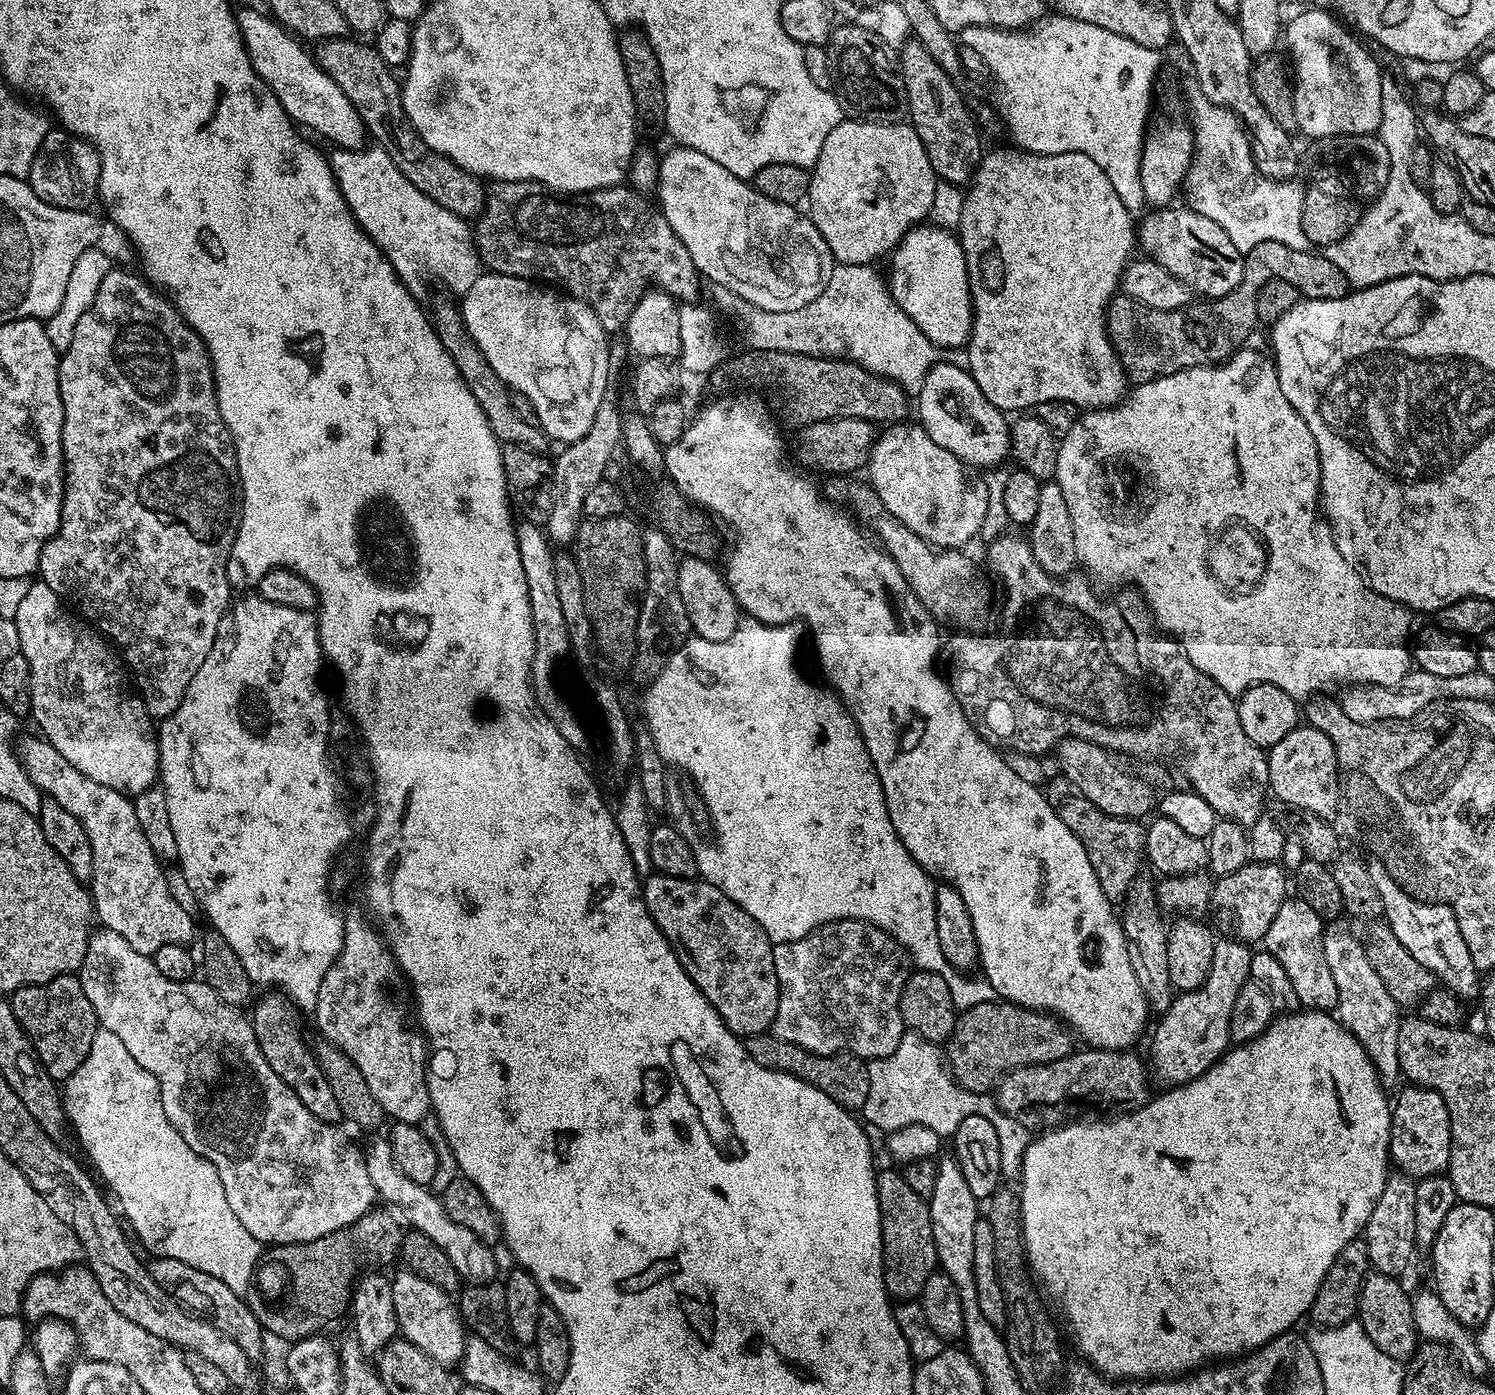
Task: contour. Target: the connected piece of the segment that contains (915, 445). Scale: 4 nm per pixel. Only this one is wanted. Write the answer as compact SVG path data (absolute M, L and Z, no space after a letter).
M901 422L894 424L883 429L882 435L877 439L876 445L872 447L872 452L868 455L866 463L866 473L868 472L867 479L872 485L872 489L878 494L878 498L886 506L886 510L890 512L901 524L904 524L925 541L925 543L932 546L934 549L963 549L964 543L975 534L980 528L980 519L983 518L984 512L980 509L980 496L976 493L976 488L972 485L972 480L968 477L969 469L963 462L954 454L950 454L950 450L942 450L942 446L938 446L938 442L934 442L934 438L930 438L930 434L926 434L923 427L917 426L912 422Z

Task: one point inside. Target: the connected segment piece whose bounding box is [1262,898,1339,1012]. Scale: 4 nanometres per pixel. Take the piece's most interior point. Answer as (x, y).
(1296, 937)

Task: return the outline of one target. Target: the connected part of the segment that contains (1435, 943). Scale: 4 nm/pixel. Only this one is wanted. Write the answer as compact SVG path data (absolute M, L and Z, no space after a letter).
M1383 862L1368 864L1366 871L1372 887L1378 890L1378 896L1384 907L1383 919L1390 926L1394 938L1414 954L1417 962L1422 962L1426 970L1443 974L1443 972L1472 972L1476 968L1477 957L1470 950L1466 938L1462 938L1462 930L1458 926L1458 918L1449 904L1429 902L1411 896L1408 891L1386 870Z

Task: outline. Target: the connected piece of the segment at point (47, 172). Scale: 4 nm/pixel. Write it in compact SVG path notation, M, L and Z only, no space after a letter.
M49 130L34 162L30 166L27 182L50 206L83 212L93 207L98 200L100 186L100 156L96 147L73 132Z

